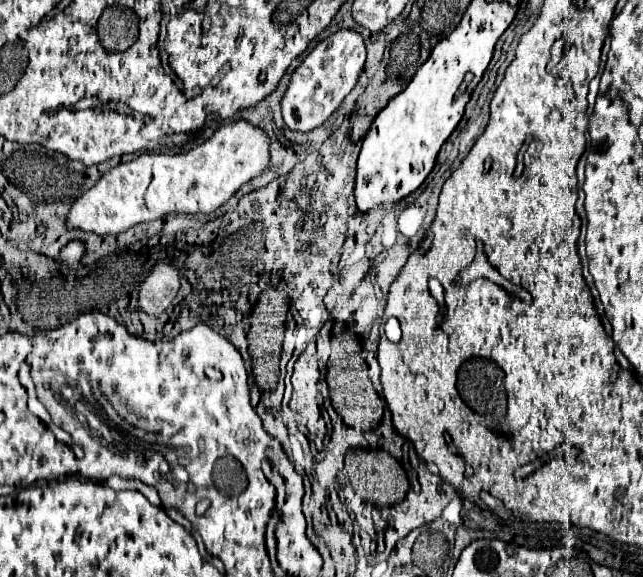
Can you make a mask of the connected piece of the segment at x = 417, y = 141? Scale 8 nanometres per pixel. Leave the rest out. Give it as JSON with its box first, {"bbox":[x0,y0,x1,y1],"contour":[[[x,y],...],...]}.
{"bbox":[355,2,517,214],"contour":[[[471,2],[461,24],[455,28],[455,32],[449,34],[447,38],[443,38],[437,44],[437,50],[433,48],[429,60],[415,72],[409,86],[401,94],[391,98],[389,104],[377,114],[377,118],[373,120],[371,128],[363,140],[363,148],[361,148],[361,154],[357,160],[355,204],[357,204],[359,212],[367,214],[369,210],[379,208],[379,206],[393,206],[399,200],[403,200],[405,196],[413,194],[427,180],[427,176],[433,172],[433,168],[437,164],[437,156],[439,156],[443,144],[449,140],[449,136],[461,122],[465,104],[469,102],[471,92],[475,90],[485,68],[491,62],[495,42],[509,28],[509,24],[515,18],[515,12],[517,12],[517,8],[511,6],[509,2],[493,2],[493,4]]]}

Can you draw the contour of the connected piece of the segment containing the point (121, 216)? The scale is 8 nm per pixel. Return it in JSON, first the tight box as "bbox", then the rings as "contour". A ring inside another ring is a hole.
{"bbox":[67,120,269,234],"contour":[[[239,120],[219,128],[201,146],[183,154],[141,154],[133,162],[119,164],[73,202],[67,226],[95,234],[119,234],[141,222],[169,214],[213,214],[239,188],[269,168],[269,134]]]}

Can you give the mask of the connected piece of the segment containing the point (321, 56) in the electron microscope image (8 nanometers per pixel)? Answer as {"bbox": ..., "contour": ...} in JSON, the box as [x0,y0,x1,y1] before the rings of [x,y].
{"bbox":[281,30,365,132],"contour":[[[339,30],[333,36],[321,40],[307,58],[295,68],[289,86],[281,98],[283,122],[293,132],[311,132],[321,126],[345,100],[345,96],[357,84],[357,78],[365,64],[365,44],[361,34],[353,30]]]}

